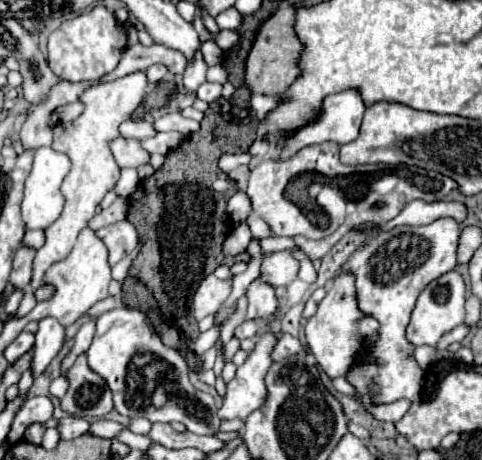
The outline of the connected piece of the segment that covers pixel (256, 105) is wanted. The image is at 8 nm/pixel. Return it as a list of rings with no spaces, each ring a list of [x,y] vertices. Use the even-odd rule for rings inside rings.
[[[250,95],[250,105],[256,111],[258,119],[264,119],[276,105],[280,103],[278,97],[268,97],[268,95]]]

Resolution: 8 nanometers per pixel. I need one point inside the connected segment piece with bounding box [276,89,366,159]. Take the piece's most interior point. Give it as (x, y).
(341, 117)

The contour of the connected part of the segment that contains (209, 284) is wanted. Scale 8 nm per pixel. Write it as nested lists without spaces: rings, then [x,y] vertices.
[[[208,275],[200,283],[200,287],[198,287],[196,295],[194,295],[194,305],[192,305],[194,307],[192,309],[194,319],[200,321],[200,319],[204,319],[208,315],[214,315],[222,307],[222,303],[228,299],[230,291],[232,291],[232,281],[230,279],[222,281],[215,275]]]

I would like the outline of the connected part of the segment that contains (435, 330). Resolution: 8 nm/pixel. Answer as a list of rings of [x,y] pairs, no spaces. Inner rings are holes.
[[[448,271],[434,279],[418,297],[416,307],[412,311],[412,319],[406,331],[406,337],[414,345],[430,345],[436,347],[440,337],[454,327],[464,323],[464,299],[466,299],[466,283],[458,271]]]

